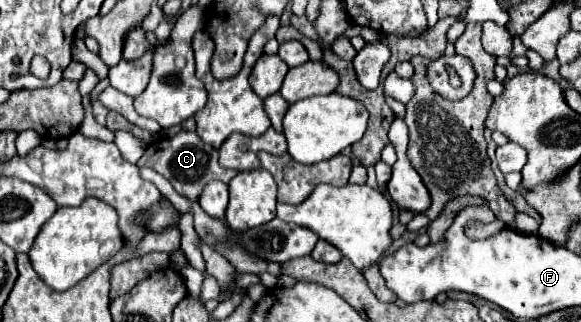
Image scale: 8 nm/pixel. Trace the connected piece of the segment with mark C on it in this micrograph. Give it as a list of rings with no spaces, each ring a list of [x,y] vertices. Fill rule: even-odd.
[[[181,131],[171,139],[159,139],[157,143],[147,145],[147,149],[137,165],[155,169],[175,187],[175,191],[179,195],[189,197],[189,199],[199,199],[201,191],[205,189],[205,185],[211,179],[219,179],[223,183],[229,183],[237,175],[237,171],[221,167],[219,165],[219,151],[215,147],[209,147],[207,143],[203,143],[201,137],[197,133],[191,133],[191,131]]]

